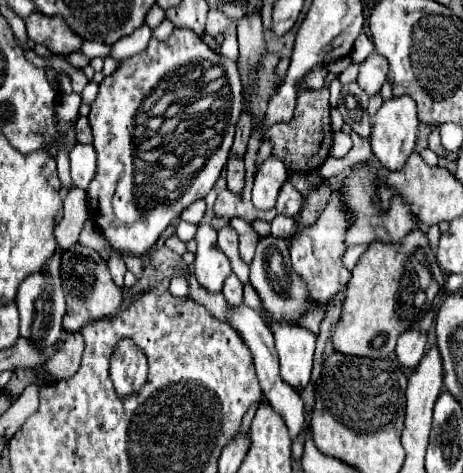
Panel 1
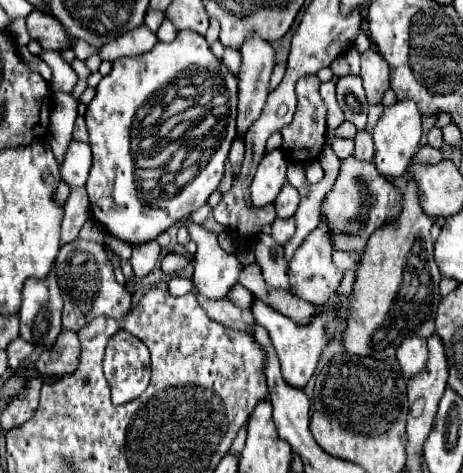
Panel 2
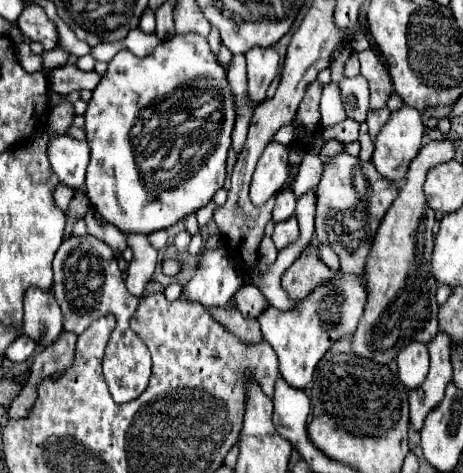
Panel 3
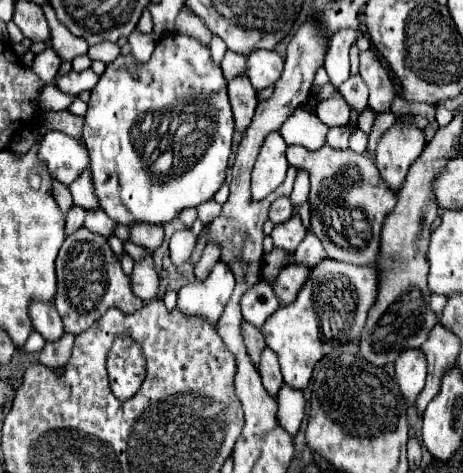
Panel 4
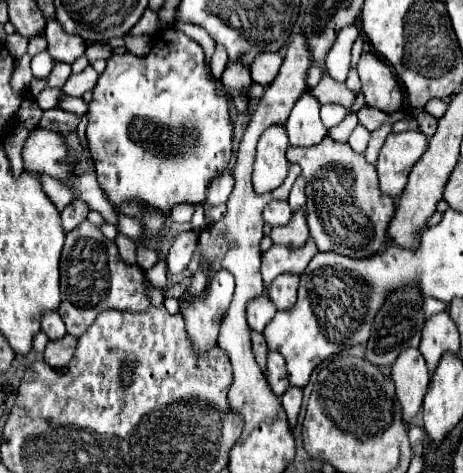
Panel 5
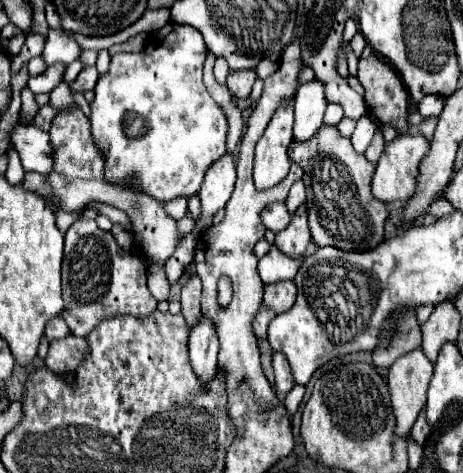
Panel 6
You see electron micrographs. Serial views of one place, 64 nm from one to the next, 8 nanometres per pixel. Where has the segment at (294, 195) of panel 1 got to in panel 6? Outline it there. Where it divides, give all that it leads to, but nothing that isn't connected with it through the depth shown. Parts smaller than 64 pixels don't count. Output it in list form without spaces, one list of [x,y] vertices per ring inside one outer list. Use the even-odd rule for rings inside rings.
[[[272,202],[262,210],[262,222],[268,230],[280,232],[288,226],[290,222],[290,212],[286,210],[284,202]]]

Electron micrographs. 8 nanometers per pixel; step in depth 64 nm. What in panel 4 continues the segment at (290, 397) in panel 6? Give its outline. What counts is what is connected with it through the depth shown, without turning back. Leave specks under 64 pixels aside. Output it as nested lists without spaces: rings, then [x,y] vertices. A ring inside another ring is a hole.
[[[286,384],[280,386],[280,394],[276,396],[278,402],[278,422],[280,426],[290,434],[296,436],[300,430],[300,424],[304,420],[304,412],[306,412],[306,398],[302,394],[302,390],[294,390]]]

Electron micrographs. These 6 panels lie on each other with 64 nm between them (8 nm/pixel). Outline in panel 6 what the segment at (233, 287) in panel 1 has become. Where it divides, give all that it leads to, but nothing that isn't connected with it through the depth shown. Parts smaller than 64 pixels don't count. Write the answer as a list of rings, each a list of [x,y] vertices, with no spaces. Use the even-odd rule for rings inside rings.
[[[260,306],[260,312],[256,312],[256,316],[252,320],[252,328],[258,338],[266,338],[266,330],[268,330],[268,324],[272,322],[272,316],[276,316],[276,312],[272,312],[266,306]]]

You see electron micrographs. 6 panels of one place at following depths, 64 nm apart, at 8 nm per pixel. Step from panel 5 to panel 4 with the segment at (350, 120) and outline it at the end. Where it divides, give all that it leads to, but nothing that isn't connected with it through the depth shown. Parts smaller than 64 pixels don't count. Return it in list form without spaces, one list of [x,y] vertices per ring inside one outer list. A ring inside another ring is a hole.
[[[336,126],[336,128],[330,128],[326,144],[334,150],[348,150],[348,138],[350,138],[350,132],[346,130],[346,126]]]

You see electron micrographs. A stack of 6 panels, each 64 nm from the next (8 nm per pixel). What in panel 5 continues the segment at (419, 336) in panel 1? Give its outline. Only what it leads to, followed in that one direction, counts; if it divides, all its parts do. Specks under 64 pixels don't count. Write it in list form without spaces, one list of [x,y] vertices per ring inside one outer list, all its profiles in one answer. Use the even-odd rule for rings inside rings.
[[[406,348],[392,366],[392,380],[396,384],[396,396],[402,404],[404,420],[408,422],[420,408],[428,388],[428,368],[418,348]]]

